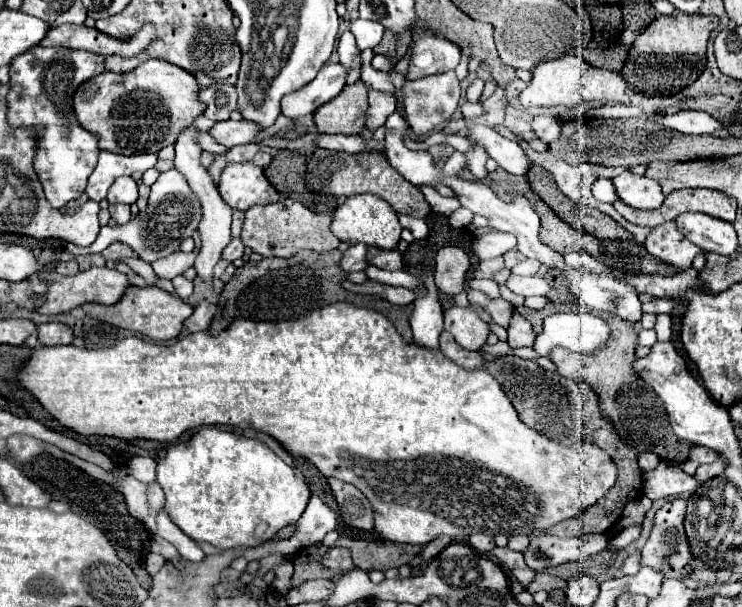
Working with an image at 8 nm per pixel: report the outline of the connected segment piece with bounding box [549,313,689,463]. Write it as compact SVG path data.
M607 313L605 321L609 323L609 329L613 331L613 335L609 335L609 343L605 343L605 347L601 347L589 355L571 353L571 351L565 351L559 347L549 353L549 359L555 363L559 375L563 375L567 379L583 381L593 387L593 391L599 397L601 415L605 415L605 419L609 419L609 423L613 423L613 429L617 431L617 435L621 435L621 439L625 439L625 443L629 443L629 447L633 447L637 451L651 451L661 461L683 463L689 453L689 443L685 443L685 441L677 439L677 435L673 435L673 429L669 427L669 419L665 415L665 407L663 407L661 399L653 393L653 389L647 387L645 383L635 383L639 379L637 373L633 371L635 347L637 347L637 327L621 321L617 315L611 315L611 313Z

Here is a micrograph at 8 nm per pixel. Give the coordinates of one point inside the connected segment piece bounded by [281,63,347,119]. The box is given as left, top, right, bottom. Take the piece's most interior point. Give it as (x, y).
(330, 80)

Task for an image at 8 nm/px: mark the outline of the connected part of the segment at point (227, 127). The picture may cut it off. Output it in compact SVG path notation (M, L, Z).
M221 121L221 123L215 123L211 129L209 129L209 135L225 145L225 147L235 147L235 145L243 145L243 143L249 143L253 141L257 135L259 135L259 127L251 121Z

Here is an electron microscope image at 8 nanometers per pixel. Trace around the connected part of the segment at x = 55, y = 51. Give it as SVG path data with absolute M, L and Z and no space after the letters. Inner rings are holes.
M41 45L31 47L9 65L11 89L7 93L7 123L13 129L37 129L37 151L33 157L33 169L43 185L47 201L55 209L65 207L69 201L79 199L85 193L87 179L97 165L99 139L77 123L71 103L77 87L103 71L103 55L65 47L47 49Z

